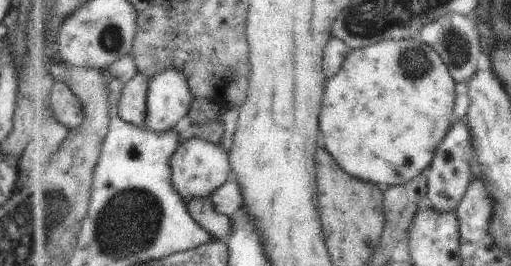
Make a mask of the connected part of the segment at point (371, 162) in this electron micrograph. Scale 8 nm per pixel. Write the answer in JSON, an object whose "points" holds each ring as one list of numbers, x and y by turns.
{"points":[[420,39,387,40,354,50,337,77,329,82,322,111,321,131,326,148,347,173,357,179,399,186,429,171,440,145,455,124,457,82,444,57]]}

